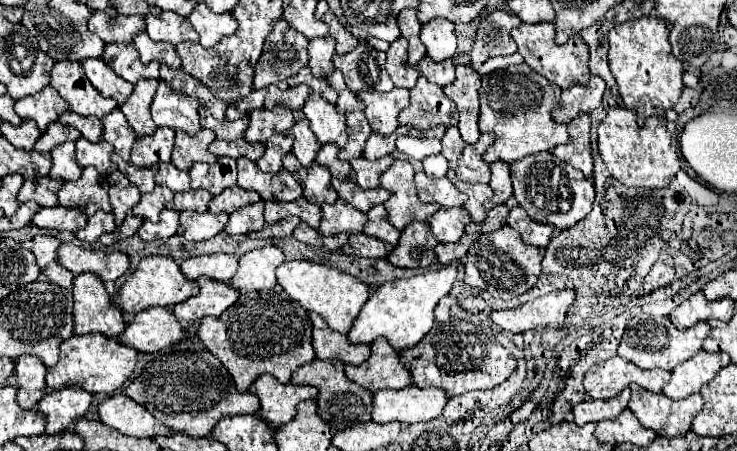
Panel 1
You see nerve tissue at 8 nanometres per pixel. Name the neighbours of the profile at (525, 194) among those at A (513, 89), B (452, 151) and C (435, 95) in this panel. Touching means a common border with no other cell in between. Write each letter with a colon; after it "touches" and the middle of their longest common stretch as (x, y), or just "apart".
A: touches (530, 155)
B: apart
C: apart

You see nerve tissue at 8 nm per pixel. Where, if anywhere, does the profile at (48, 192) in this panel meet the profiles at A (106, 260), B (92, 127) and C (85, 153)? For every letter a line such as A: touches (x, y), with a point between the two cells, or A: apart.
A: apart
B: apart
C: apart

